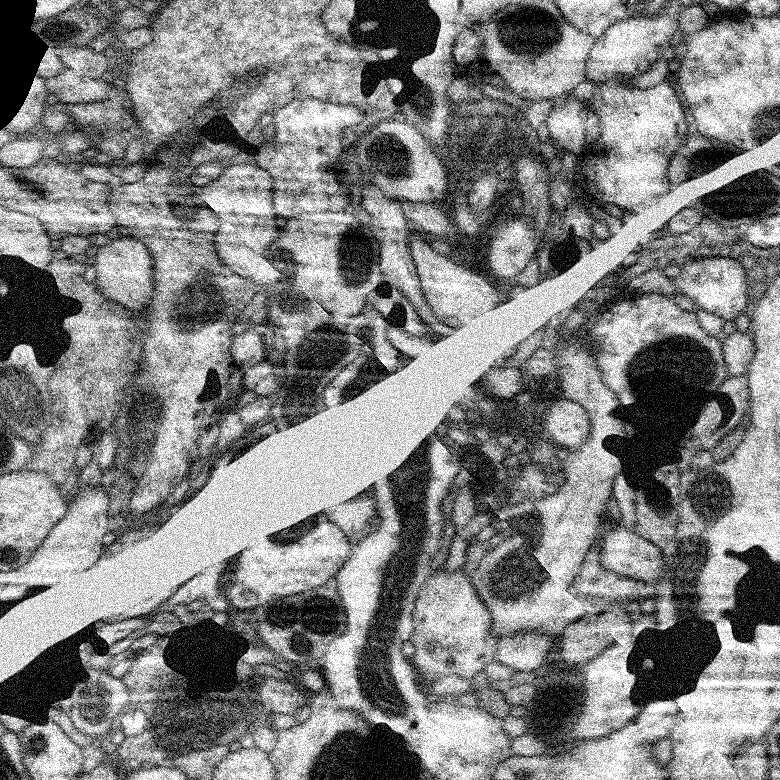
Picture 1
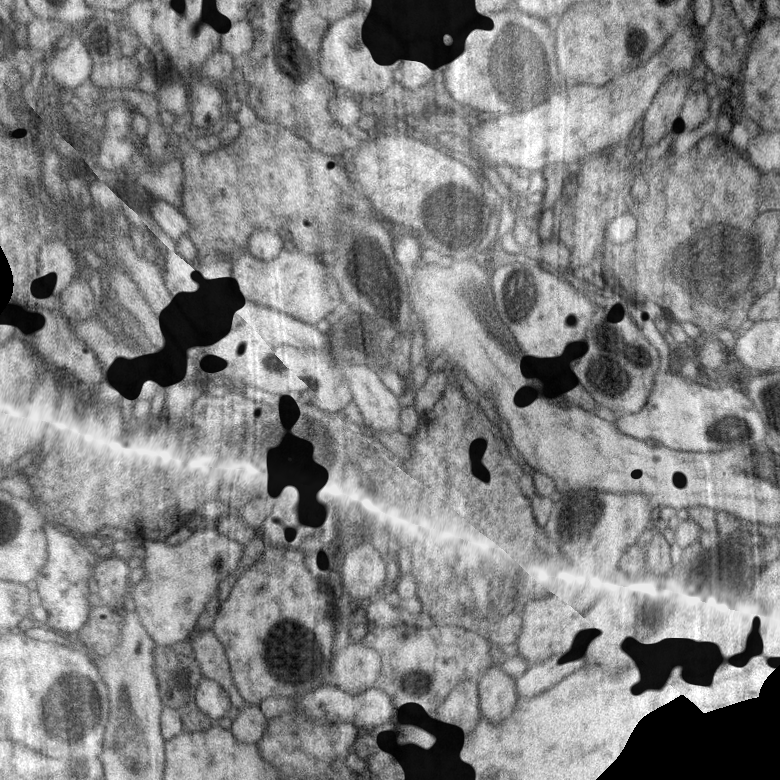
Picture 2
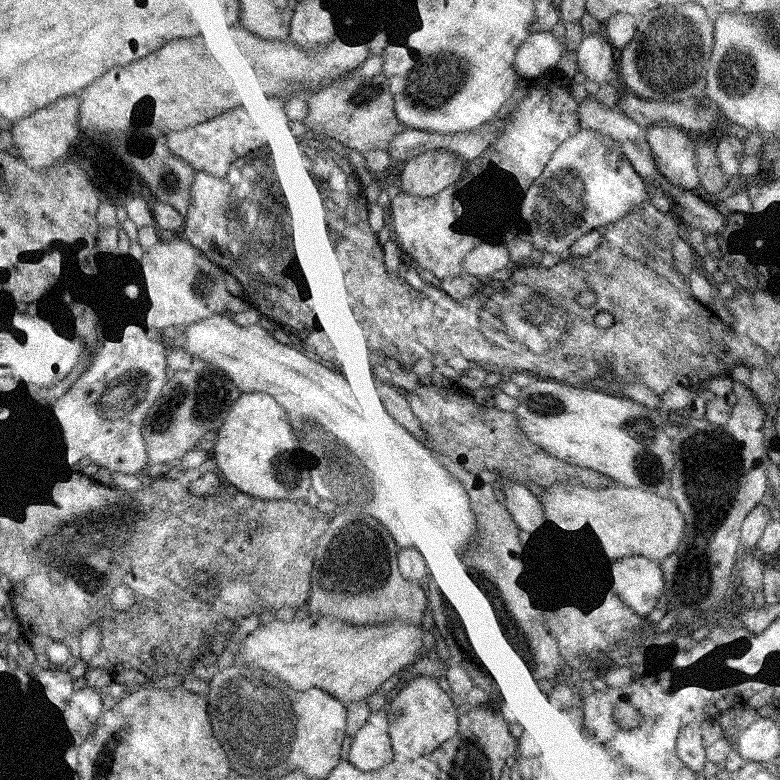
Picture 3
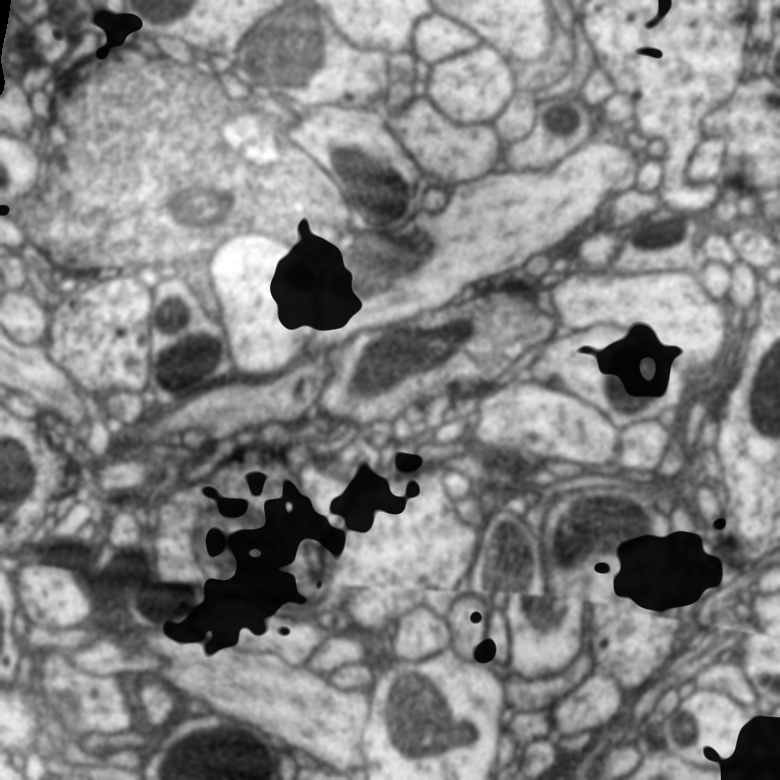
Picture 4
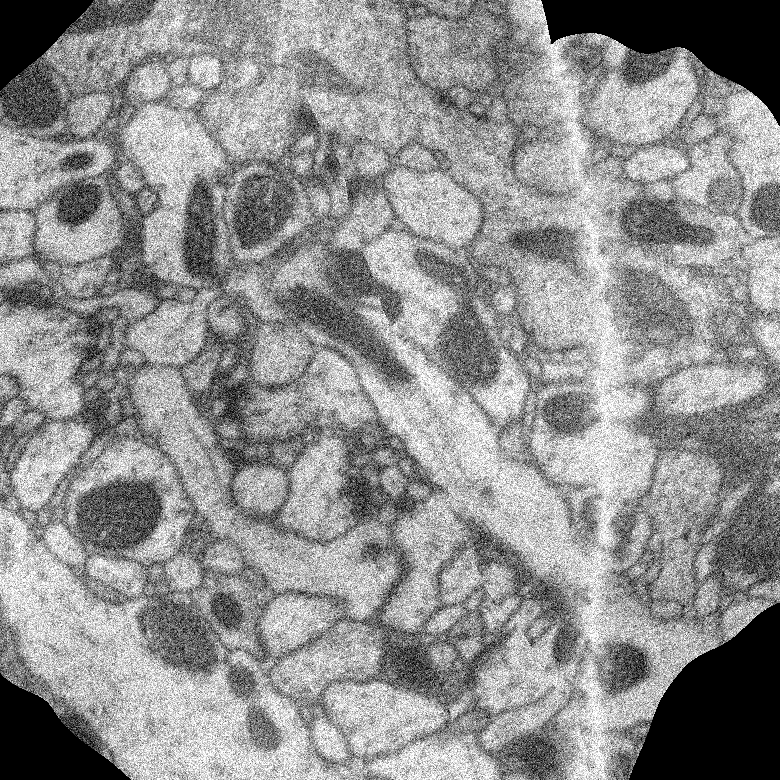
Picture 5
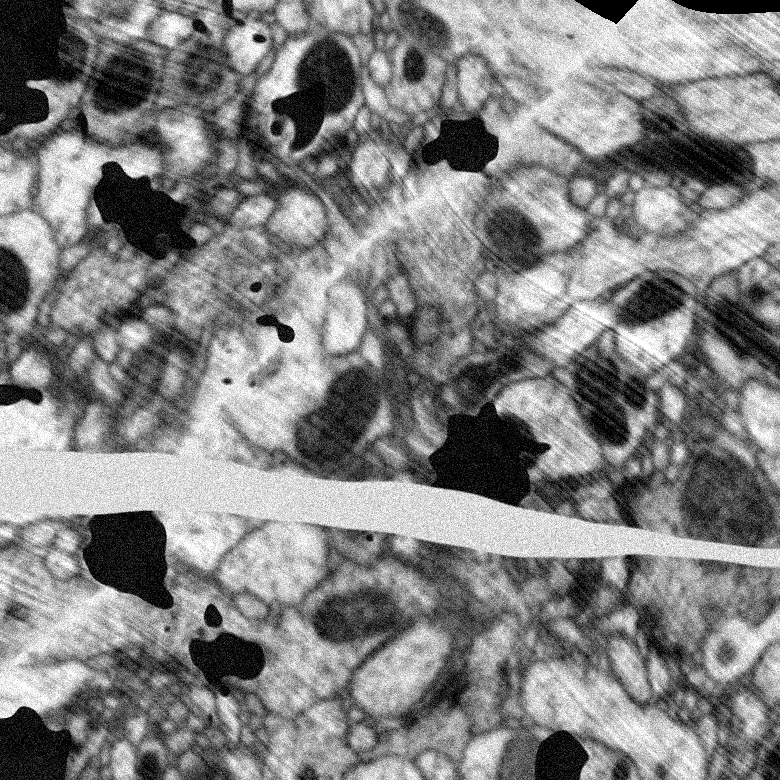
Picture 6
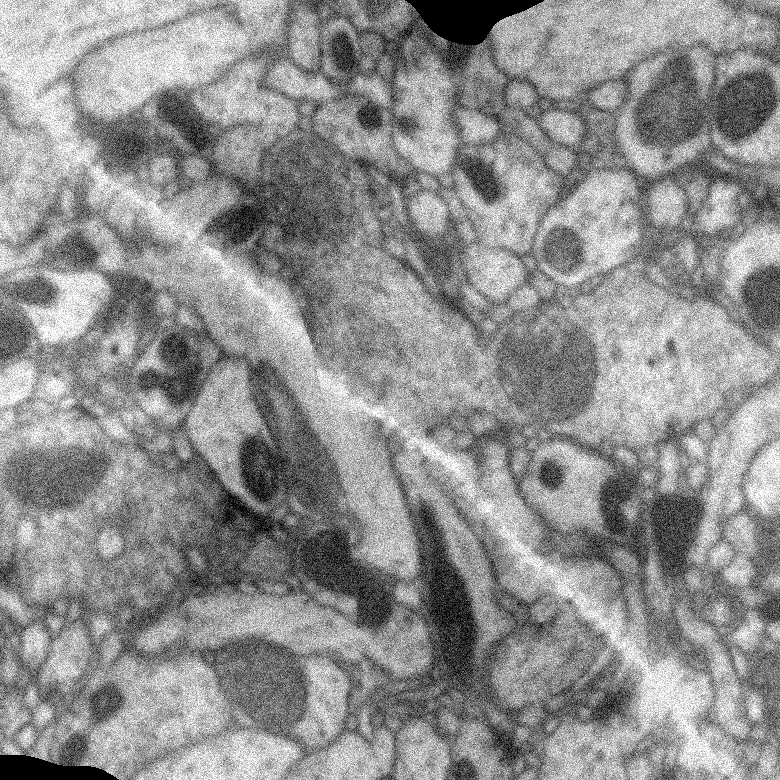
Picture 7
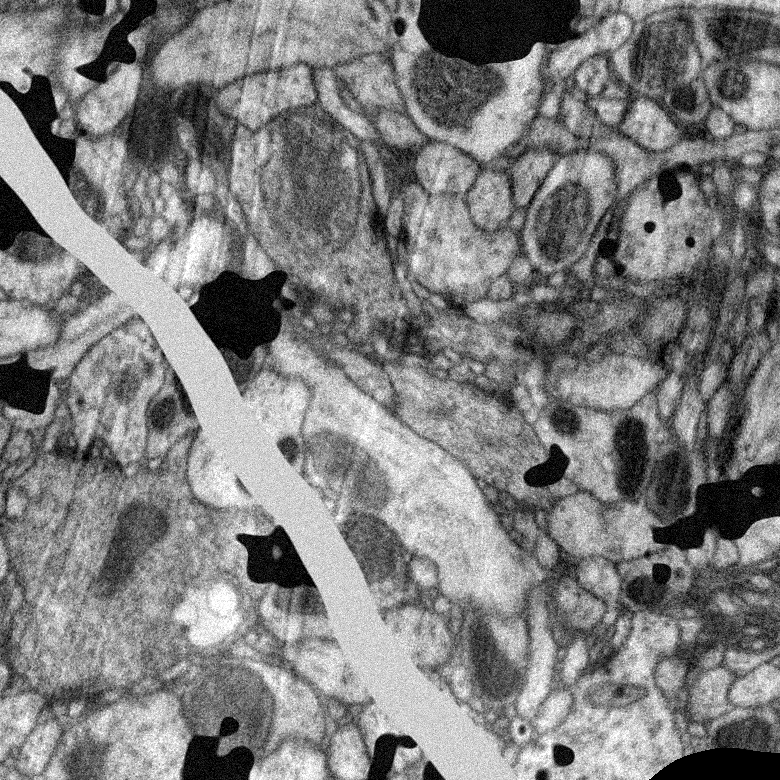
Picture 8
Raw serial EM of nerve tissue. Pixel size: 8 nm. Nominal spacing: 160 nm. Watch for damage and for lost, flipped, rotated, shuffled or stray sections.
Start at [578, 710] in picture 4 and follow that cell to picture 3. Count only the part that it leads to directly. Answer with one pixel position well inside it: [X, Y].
[676, 156]

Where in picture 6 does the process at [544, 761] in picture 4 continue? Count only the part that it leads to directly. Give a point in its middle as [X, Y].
[247, 41]

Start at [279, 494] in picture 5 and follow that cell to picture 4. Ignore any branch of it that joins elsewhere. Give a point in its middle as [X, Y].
[424, 631]

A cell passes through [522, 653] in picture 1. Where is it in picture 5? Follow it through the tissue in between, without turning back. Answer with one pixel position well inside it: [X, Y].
[429, 533]

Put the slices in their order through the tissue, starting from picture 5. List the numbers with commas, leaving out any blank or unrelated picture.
5, 1, 6, 2, 7, 3, 8, 4

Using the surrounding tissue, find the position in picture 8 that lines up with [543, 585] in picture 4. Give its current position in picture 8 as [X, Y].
[606, 217]

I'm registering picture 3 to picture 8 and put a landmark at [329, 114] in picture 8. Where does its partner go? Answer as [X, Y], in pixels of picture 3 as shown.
[316, 145]

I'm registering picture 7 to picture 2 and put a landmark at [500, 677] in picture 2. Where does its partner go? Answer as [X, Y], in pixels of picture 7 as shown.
[303, 92]

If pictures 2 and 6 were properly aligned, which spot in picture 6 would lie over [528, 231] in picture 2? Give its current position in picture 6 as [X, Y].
[531, 567]

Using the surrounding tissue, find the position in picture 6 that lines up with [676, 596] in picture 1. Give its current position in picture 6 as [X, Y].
[497, 64]

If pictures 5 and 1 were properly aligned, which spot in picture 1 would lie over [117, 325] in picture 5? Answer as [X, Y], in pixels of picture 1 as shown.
[555, 186]

